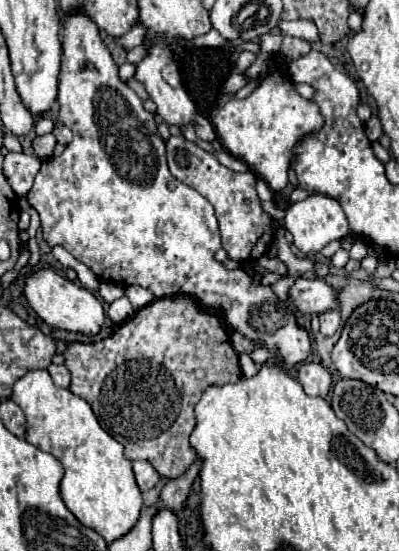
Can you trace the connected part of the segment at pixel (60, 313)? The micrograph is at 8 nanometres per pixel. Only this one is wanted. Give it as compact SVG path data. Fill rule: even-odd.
M38 270L30 274L24 282L24 294L34 308L34 312L48 324L68 332L82 332L88 336L98 334L106 324L106 314L102 302L86 288L76 286L68 278L56 274L54 270Z

